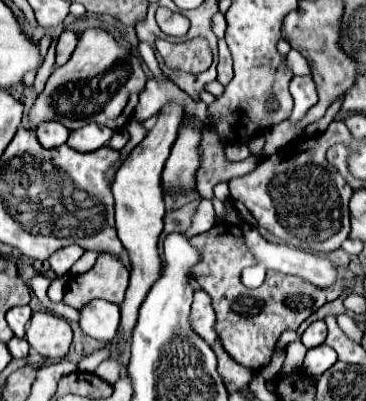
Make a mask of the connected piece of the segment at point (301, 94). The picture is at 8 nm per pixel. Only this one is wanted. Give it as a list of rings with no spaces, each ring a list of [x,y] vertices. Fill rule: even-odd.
[[[293,76],[291,84],[289,84],[289,90],[291,90],[291,96],[295,100],[295,106],[293,106],[293,112],[291,112],[289,120],[301,120],[301,116],[311,106],[315,106],[317,100],[319,100],[315,82],[313,82],[311,76]]]

